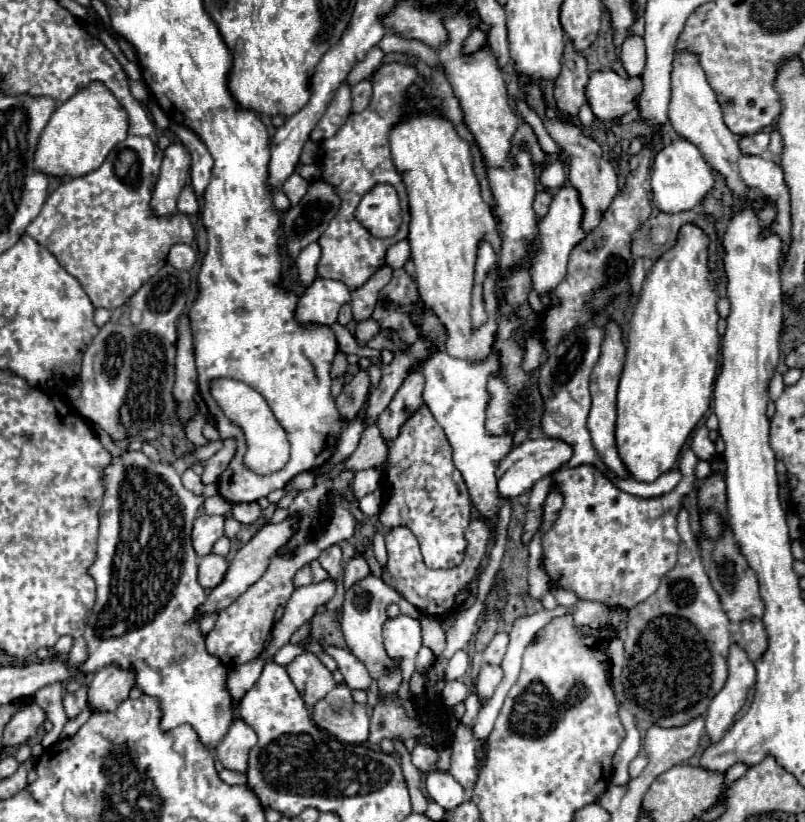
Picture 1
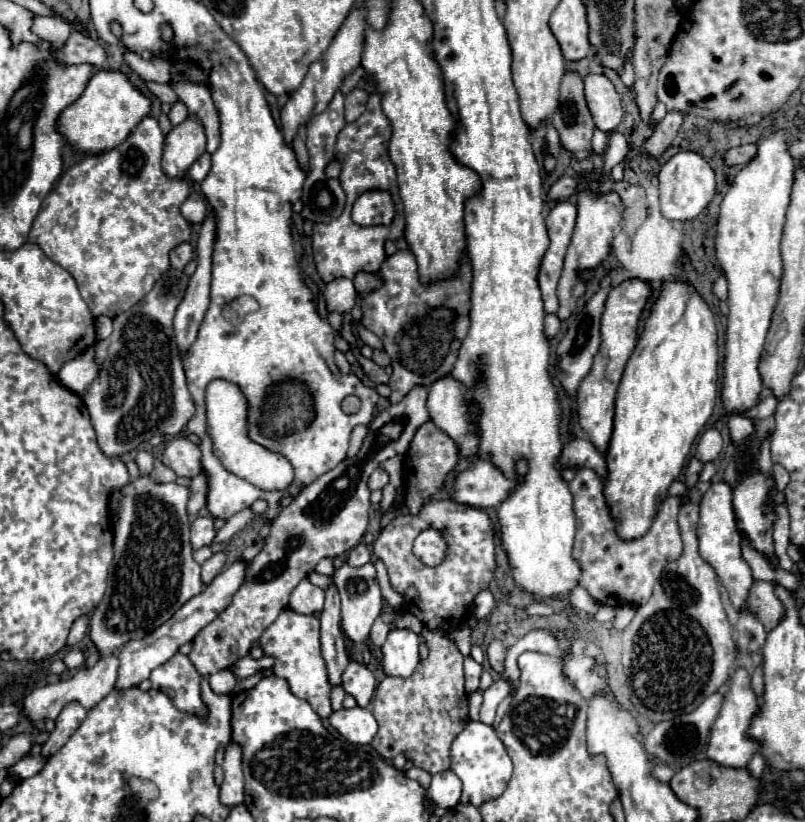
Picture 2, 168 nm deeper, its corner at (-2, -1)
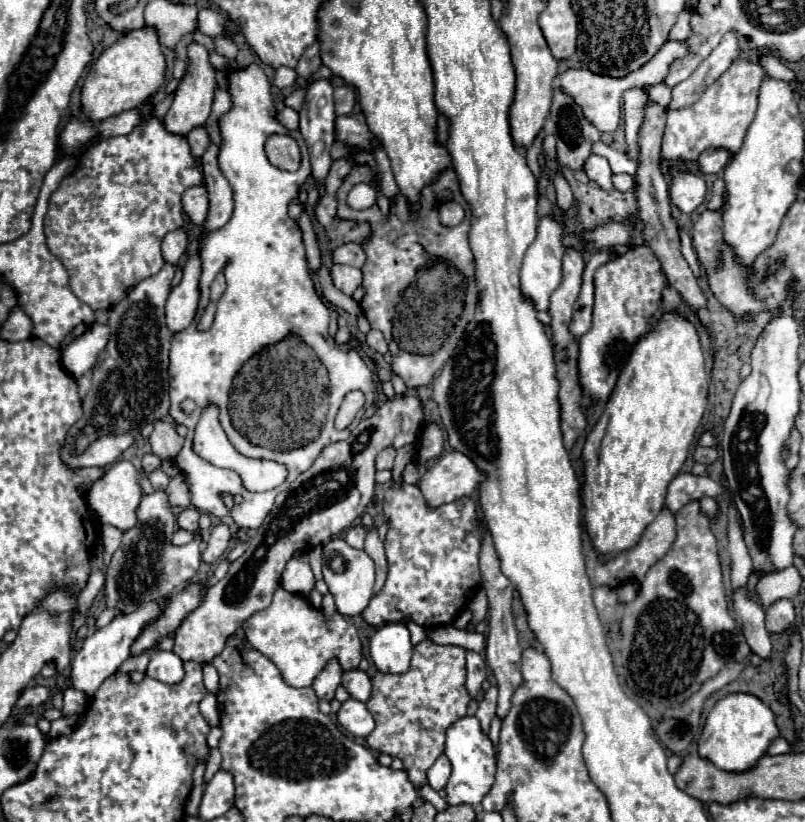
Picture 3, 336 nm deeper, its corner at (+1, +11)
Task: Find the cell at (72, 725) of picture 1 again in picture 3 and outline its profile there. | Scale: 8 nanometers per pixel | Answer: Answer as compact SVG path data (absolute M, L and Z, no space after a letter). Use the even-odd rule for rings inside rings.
M165 600L159 602L149 602L149 604L141 604L135 612L127 614L127 616L117 616L111 620L111 624L107 624L105 628L97 630L93 636L85 638L81 650L77 650L73 662L71 662L71 688L79 688L79 692L83 692L85 696L93 696L97 692L97 688L103 684L103 680L107 676L111 676L113 672L117 672L117 668L129 658L129 648L135 642L135 638L139 636L139 632L143 630L143 626L149 620L155 620L161 612Z

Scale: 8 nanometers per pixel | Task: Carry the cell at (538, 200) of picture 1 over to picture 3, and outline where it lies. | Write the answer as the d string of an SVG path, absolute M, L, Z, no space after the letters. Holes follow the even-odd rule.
M591 154L585 164L583 164L583 172L593 180L597 182L603 190L611 190L613 184L611 184L611 168L609 168L609 162L603 158L603 156L595 156Z

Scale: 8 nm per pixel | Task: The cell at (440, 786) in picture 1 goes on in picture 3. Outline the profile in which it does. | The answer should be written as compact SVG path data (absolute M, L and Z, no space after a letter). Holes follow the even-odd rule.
M439 756L439 758L435 760L435 764L433 764L433 766L429 768L429 772L427 772L427 782L429 782L429 786L431 786L433 790L439 792L439 790L445 788L449 776L451 776L451 762L447 760L447 756Z

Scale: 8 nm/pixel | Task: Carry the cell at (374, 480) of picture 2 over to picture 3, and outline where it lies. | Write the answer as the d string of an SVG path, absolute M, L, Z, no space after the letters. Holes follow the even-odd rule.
M385 448L383 452L379 452L375 466L377 466L377 470L391 470L393 460L395 460L395 448Z

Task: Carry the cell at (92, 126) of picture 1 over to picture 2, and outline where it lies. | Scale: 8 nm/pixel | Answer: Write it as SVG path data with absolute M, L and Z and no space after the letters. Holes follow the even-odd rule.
M98 70L90 78L82 96L62 112L58 130L68 138L68 142L72 142L76 146L76 150L80 150L84 154L98 154L98 152L106 152L106 150L112 150L118 144L122 144L128 138L128 134L132 132L132 128L142 118L148 116L150 108L152 108L152 98L144 96L128 80L128 76L124 72Z

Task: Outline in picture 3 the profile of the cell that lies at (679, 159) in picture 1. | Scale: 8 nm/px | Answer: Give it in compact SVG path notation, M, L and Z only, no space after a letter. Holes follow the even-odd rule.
M669 170L669 176L671 176L671 186L669 186L671 204L687 214L697 210L707 194L703 174L693 176L687 170Z

